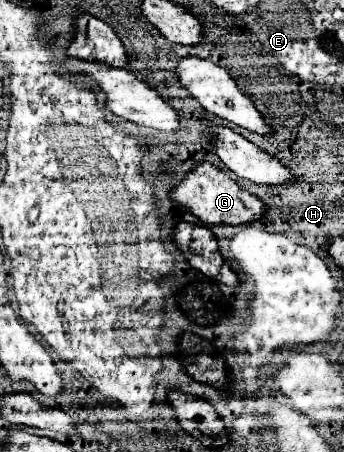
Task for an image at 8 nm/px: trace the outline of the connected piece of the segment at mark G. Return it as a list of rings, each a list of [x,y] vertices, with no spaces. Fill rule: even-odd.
[[[208,162],[198,164],[190,174],[186,174],[186,180],[182,180],[172,190],[172,198],[178,204],[188,206],[192,210],[192,214],[196,214],[206,226],[214,226],[214,224],[230,224],[230,226],[250,224],[250,222],[262,220],[264,214],[266,214],[266,204],[264,202],[260,202],[256,196],[242,190],[226,172],[218,170],[216,166],[212,166]]]

